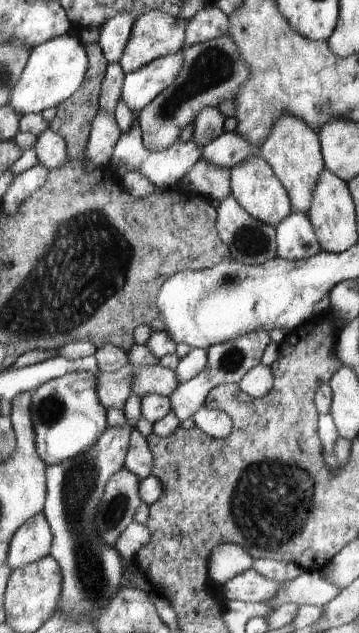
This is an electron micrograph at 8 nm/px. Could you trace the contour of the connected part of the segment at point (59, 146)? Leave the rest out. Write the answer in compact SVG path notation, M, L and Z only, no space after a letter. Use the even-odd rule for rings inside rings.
M50 128L37 138L33 148L38 156L38 164L53 170L67 164L67 145L63 137Z

